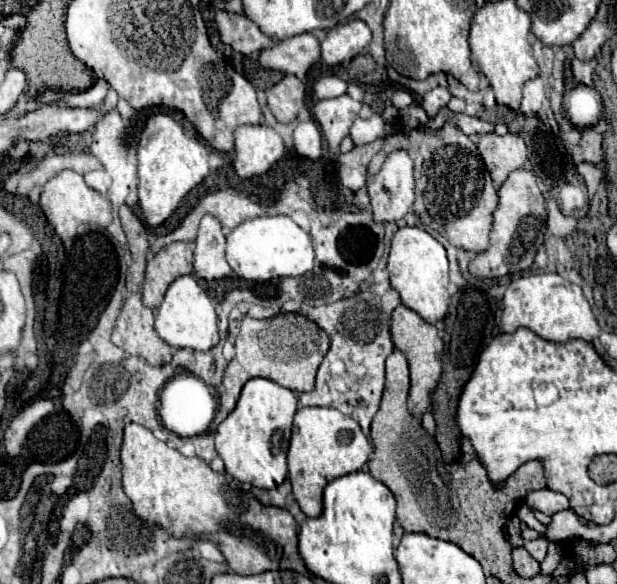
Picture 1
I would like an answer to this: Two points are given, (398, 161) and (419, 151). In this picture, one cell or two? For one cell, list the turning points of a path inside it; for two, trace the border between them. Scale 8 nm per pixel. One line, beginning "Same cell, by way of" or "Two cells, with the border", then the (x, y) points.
Two cells, with the border (370, 177), (380, 172), (384, 161), (386, 161), (387, 156), (391, 152), (407, 151), (410, 159), (413, 161), (416, 197)

